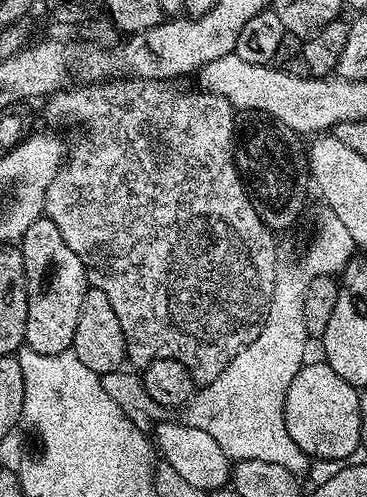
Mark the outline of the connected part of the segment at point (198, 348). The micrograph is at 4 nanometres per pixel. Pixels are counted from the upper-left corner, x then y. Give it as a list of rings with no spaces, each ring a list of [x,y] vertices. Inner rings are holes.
[[[107,79],[102,83],[80,84],[80,89],[61,89],[46,98],[48,119],[55,125],[79,125],[80,133],[72,145],[70,142],[63,166],[55,172],[45,191],[43,212],[50,221],[57,223],[61,239],[69,243],[69,251],[73,251],[73,255],[77,255],[87,268],[90,288],[100,289],[109,295],[109,303],[113,303],[113,311],[117,311],[117,320],[125,335],[127,361],[132,366],[145,367],[159,357],[173,359],[186,367],[200,386],[204,386],[221,375],[234,356],[261,335],[270,300],[273,299],[275,265],[281,257],[279,253],[275,254],[276,234],[257,215],[256,202],[235,165],[236,110],[216,93],[186,93],[183,89],[174,89],[172,85],[162,81]]]

